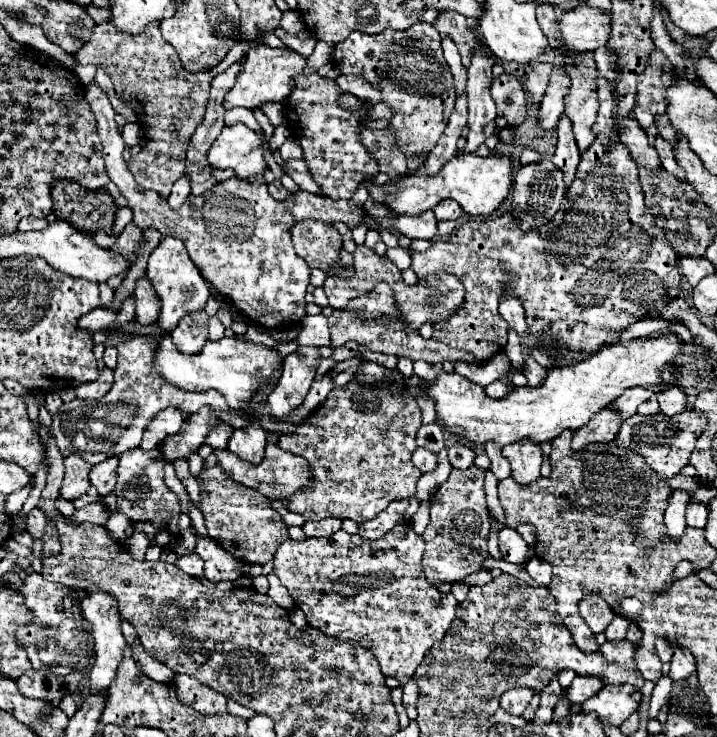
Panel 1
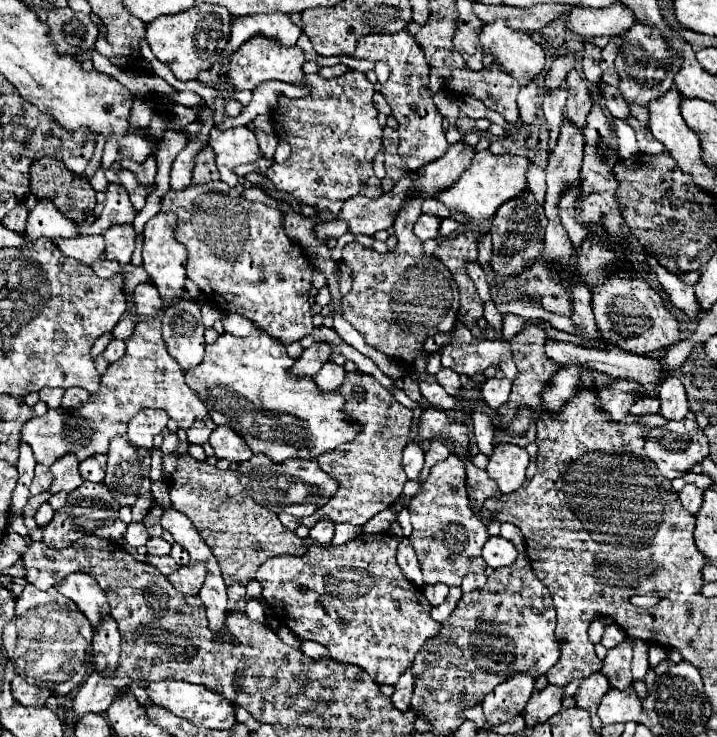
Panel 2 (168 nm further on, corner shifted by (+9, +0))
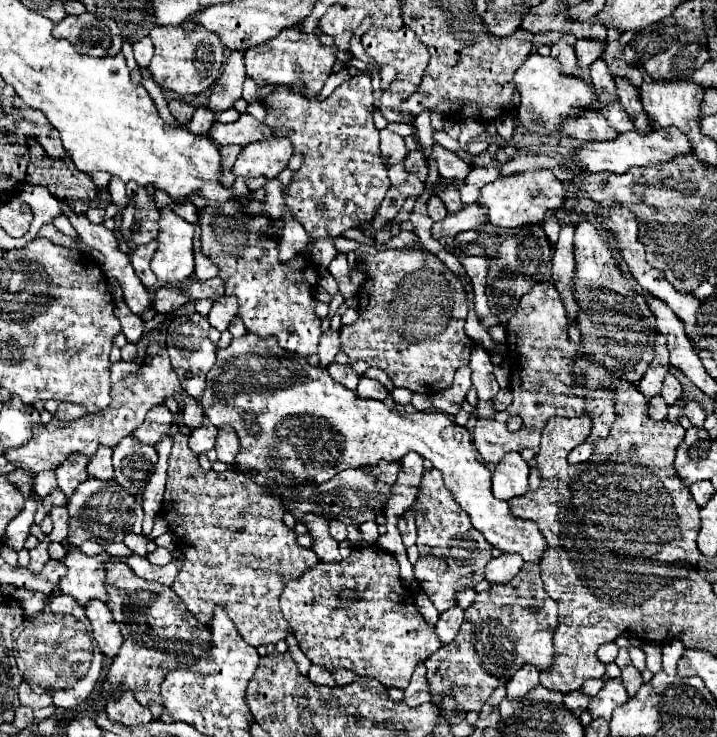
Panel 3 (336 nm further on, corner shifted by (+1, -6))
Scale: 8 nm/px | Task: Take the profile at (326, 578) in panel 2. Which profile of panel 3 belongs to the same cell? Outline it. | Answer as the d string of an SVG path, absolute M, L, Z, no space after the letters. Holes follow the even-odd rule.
M377 546L353 548L349 558L341 560L339 564L319 562L299 580L287 582L287 590L283 590L281 594L281 610L287 622L291 622L303 654L313 664L329 672L335 668L345 668L359 676L375 678L387 688L407 688L415 666L419 662L425 662L435 650L441 648L435 628L427 626L427 622L419 618L409 592L403 588L395 556L389 552L381 552Z

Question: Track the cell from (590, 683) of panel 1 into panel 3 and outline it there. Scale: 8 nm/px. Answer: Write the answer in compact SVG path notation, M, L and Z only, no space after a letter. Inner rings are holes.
M615 678L615 680L607 680L605 686L601 688L601 692L591 700L591 706L589 706L589 714L595 718L605 718L609 720L613 710L617 706L621 706L623 702L627 702L627 692L625 692L625 684L621 678Z

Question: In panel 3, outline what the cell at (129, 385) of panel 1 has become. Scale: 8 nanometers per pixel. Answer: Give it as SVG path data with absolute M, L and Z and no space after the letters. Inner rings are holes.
M153 330L147 338L143 338L137 344L137 350L139 350L139 356L137 356L139 364L137 362L117 362L111 366L111 403L105 410L101 410L99 414L87 414L75 422L51 420L49 424L37 424L33 428L33 438L19 448L5 450L3 452L5 458L9 462L13 462L17 468L25 468L35 474L43 472L43 470L55 470L71 452L83 452L83 454L87 454L87 458L91 458L99 446L115 448L123 436L131 434L133 430L137 430L143 424L145 414L151 406L163 404L165 398L173 398L173 392L181 392L181 396L183 396L185 426L189 426L189 428L199 426L199 422L203 422L203 410L201 410L199 402L193 398L187 398L187 394L179 386L179 378L167 358L165 332Z

